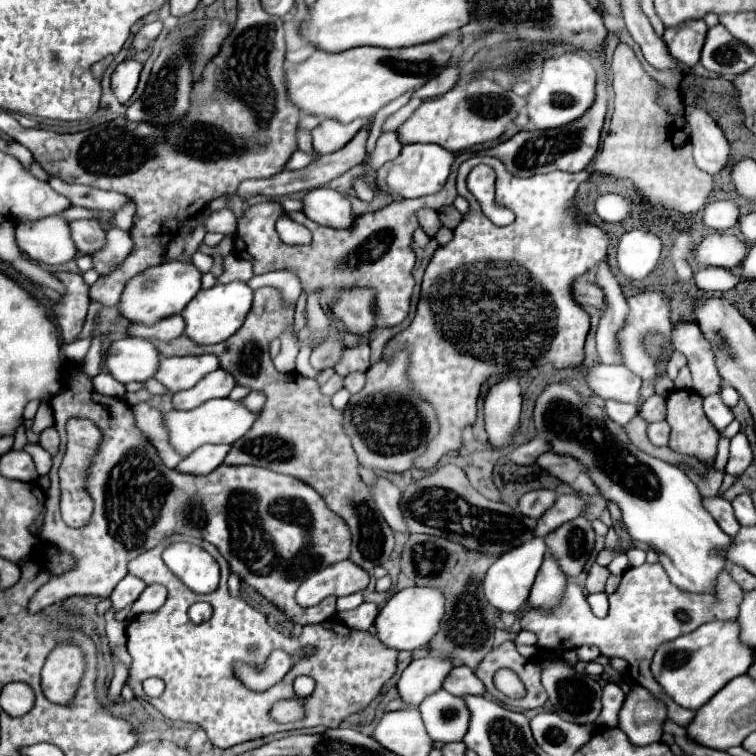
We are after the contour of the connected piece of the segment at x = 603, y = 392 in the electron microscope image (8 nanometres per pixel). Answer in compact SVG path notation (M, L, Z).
M598 364L588 372L586 382L600 398L618 402L638 402L638 392L642 384L642 380L622 364Z

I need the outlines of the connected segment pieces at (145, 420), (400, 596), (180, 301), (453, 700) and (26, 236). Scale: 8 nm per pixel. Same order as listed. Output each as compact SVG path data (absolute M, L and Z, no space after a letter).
M136 404L136 406L132 406L132 412L134 412L134 420L136 420L138 430L156 448L164 466L174 468L182 460L182 456L174 452L174 448L168 444L168 436L164 436L162 414L148 404Z
M404 588L396 592L378 612L374 620L376 636L386 648L394 648L398 652L402 650L416 650L428 644L432 636L436 634L436 628L440 628L440 616L444 614L444 596L436 592L436 588Z
M178 260L146 268L140 274L136 274L132 280L128 280L128 284L124 286L118 312L122 318L130 322L152 326L156 320L168 318L172 314L180 314L186 308L186 304L198 294L200 278L202 272L194 264L186 264Z
M436 690L420 704L428 736L434 742L460 742L470 726L470 710L462 698Z
M48 216L16 226L18 248L36 262L64 264L76 256L68 222L62 216Z

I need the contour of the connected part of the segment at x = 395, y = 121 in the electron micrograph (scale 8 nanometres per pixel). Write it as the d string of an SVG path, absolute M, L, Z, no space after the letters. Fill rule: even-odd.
M412 98L406 106L402 106L398 112L394 112L392 116L386 118L386 122L382 124L382 132L390 132L390 130L394 132L394 130L396 130L396 128L398 128L398 126L400 126L400 124L402 124L402 122L420 106L420 104L422 104L420 98Z

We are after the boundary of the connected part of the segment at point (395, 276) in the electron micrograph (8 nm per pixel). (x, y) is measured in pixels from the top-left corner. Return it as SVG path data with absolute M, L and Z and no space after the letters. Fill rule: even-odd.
M460 152L452 164L450 176L444 184L444 188L432 196L422 196L416 200L398 200L382 210L368 212L362 216L356 216L352 226L348 228L328 228L320 226L312 220L308 220L302 212L284 212L284 208L278 202L260 202L246 210L246 214L240 218L240 230L234 238L234 252L250 260L254 266L254 274L266 274L270 270L288 270L294 272L300 278L302 290L306 294L320 290L320 306L322 310L334 318L332 304L336 298L340 298L340 290L346 288L372 288L376 292L374 298L374 312L376 312L376 330L392 328L400 324L410 310L410 296L414 288L412 268L416 262L416 256L412 252L412 232L418 228L414 212L418 208L434 208L448 206L456 198L456 170L460 162L468 158L468 152ZM280 216L290 216L296 222L304 224L312 232L312 244L308 246L288 246L280 240L274 224Z

